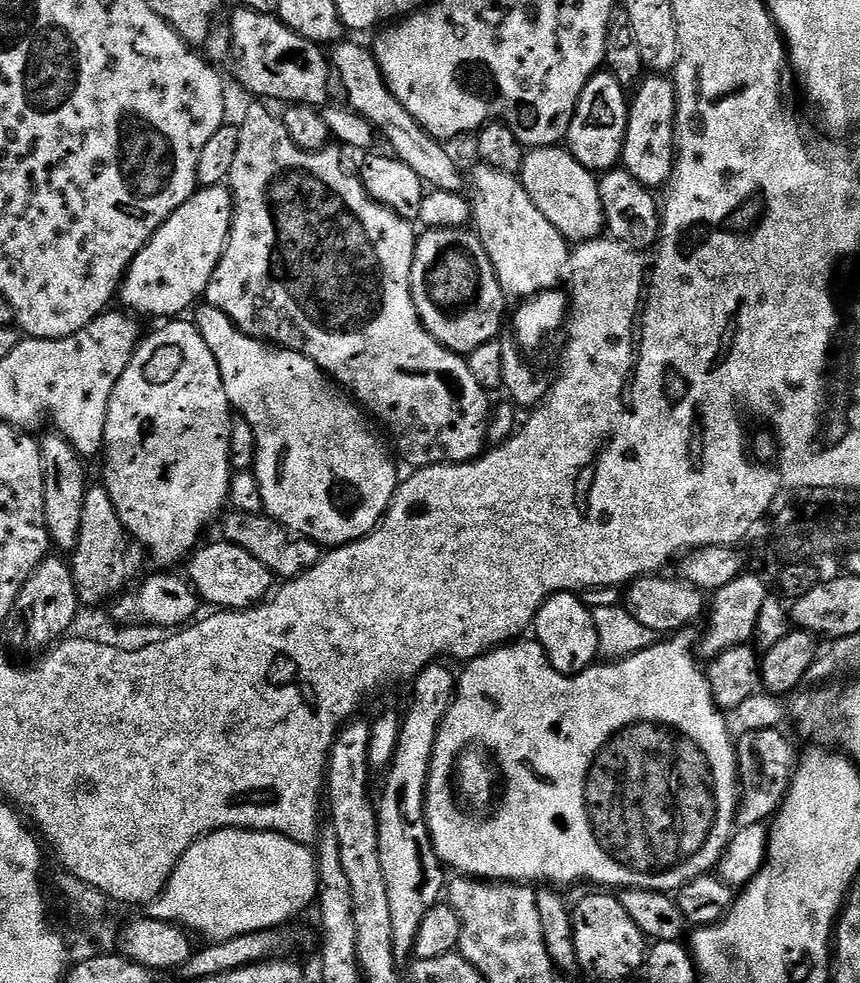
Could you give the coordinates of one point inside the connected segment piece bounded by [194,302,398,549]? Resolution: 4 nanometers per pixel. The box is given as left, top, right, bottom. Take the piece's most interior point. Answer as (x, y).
(323, 474)

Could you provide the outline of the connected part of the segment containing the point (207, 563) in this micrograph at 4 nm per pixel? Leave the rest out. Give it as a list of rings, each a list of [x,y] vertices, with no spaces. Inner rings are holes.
[[[205,543],[197,547],[186,561],[186,576],[197,597],[203,603],[205,600],[206,603],[213,604],[211,607],[216,610],[243,610],[261,603],[274,588],[271,570],[262,562],[258,562],[254,554],[246,554],[242,546],[219,543]]]

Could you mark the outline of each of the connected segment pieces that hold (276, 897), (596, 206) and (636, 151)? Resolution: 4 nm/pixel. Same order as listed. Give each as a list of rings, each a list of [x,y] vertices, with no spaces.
[[[220,828],[194,841],[190,850],[182,854],[168,885],[150,905],[151,919],[175,922],[197,937],[205,936],[203,939],[208,942],[278,928],[295,921],[303,908],[311,904],[313,907],[318,896],[316,862],[309,845],[294,842],[288,836],[279,836],[276,832],[254,832],[247,828]]]
[[[564,146],[534,148],[525,155],[518,173],[520,185],[530,194],[530,202],[542,210],[542,218],[569,242],[595,240],[605,231],[599,179],[582,166]]]
[[[648,74],[639,81],[628,109],[628,129],[624,139],[622,167],[653,190],[667,185],[674,167],[674,121],[676,85],[667,75]]]

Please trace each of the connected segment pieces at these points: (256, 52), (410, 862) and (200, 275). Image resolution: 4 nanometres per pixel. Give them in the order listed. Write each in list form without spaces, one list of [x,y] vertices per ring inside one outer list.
[[[237,8],[232,16],[232,60],[241,86],[265,101],[285,100],[288,106],[327,105],[332,84],[334,88],[334,73],[325,49],[294,34],[275,14]]]
[[[447,663],[427,664],[411,681],[412,701],[408,704],[408,713],[405,711],[400,721],[398,746],[386,769],[388,777],[384,780],[380,800],[378,796],[378,850],[386,882],[386,898],[390,898],[390,923],[394,929],[392,946],[397,962],[407,961],[413,955],[422,918],[426,918],[446,888],[445,869],[432,849],[432,837],[428,835],[428,823],[424,817],[424,799],[434,742],[444,715],[456,697],[458,683],[457,673],[452,673],[444,664]]]
[[[217,186],[215,188],[200,188],[189,198],[188,201],[185,202],[185,204],[178,206],[178,210],[174,210],[174,214],[170,214],[168,221],[165,222],[165,224],[163,224],[163,226],[161,226],[155,234],[153,234],[150,238],[150,242],[144,247],[144,249],[142,249],[141,252],[137,254],[134,258],[134,262],[130,265],[130,267],[128,267],[128,271],[124,274],[124,283],[121,284],[118,289],[119,303],[124,303],[125,305],[121,305],[123,305],[129,313],[135,314],[140,318],[145,318],[144,316],[164,316],[160,318],[176,318],[181,314],[184,314],[184,311],[186,311],[188,307],[191,309],[193,305],[195,305],[197,301],[199,301],[201,297],[207,293],[210,278],[214,274],[214,270],[222,258],[225,246],[228,245],[228,236],[232,232],[232,209],[232,193],[224,186]]]

